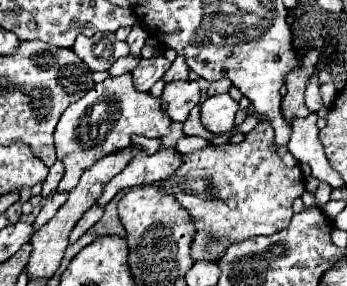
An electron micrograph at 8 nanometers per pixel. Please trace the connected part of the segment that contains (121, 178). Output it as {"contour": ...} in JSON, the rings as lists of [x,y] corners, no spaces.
{"contour":[[[161,148],[153,156],[141,156],[137,154],[121,174],[117,174],[111,182],[105,184],[105,190],[99,198],[99,204],[105,206],[119,190],[129,186],[141,186],[141,184],[155,184],[167,180],[179,166],[181,166],[183,154],[175,148]]]}

